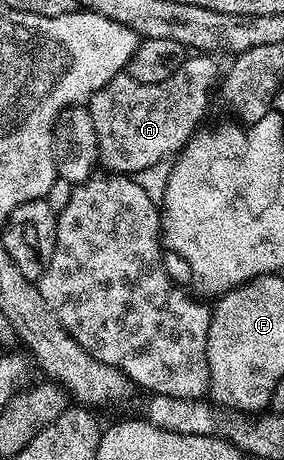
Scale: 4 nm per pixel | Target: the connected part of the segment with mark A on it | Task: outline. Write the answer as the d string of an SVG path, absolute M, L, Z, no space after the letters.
M207 52L192 53L161 84L141 84L124 72L91 97L89 109L97 132L99 162L107 165L104 167L108 171L135 176L142 169L179 154L200 129L211 89L218 78L220 81L221 70L219 74L219 66L211 58L214 57Z

